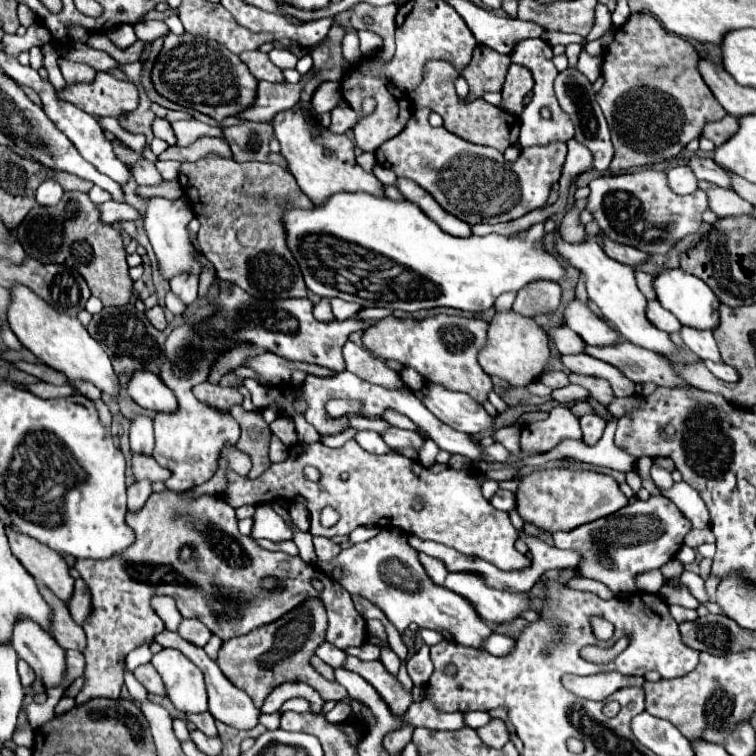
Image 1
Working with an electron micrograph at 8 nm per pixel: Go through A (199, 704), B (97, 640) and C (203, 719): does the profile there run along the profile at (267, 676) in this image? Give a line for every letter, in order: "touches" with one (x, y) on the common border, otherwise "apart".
A: apart
B: touches (286, 614)
C: apart

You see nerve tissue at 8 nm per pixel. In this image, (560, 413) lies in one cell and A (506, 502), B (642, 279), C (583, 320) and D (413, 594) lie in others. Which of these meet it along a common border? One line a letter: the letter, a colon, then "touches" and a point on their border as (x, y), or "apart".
A: touches (496, 508)
B: apart
C: apart
D: touches (397, 529)

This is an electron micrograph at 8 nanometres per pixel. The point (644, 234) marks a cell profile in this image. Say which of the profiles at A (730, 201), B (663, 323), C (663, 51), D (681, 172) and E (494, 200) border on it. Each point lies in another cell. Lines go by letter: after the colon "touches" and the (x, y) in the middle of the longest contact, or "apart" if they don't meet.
A: touches (706, 196)
B: apart
C: touches (630, 169)
D: touches (676, 192)
E: apart

